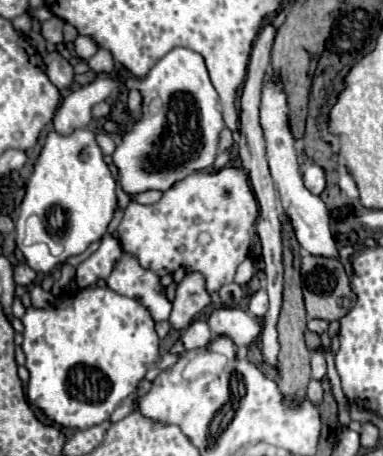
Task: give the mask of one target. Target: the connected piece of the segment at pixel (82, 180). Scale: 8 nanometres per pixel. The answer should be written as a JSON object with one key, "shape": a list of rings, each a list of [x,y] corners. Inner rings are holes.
{"shape":[[[79,128],[71,134],[59,134],[49,130],[41,154],[35,162],[33,174],[27,182],[23,202],[17,218],[17,248],[23,252],[27,264],[35,272],[51,272],[63,264],[69,256],[83,254],[93,242],[99,242],[107,232],[107,226],[119,206],[117,180],[103,160],[103,152],[95,140],[95,132]],[[29,216],[47,216],[49,226],[63,226],[63,254],[51,256],[47,244],[25,246],[25,222]]]}

